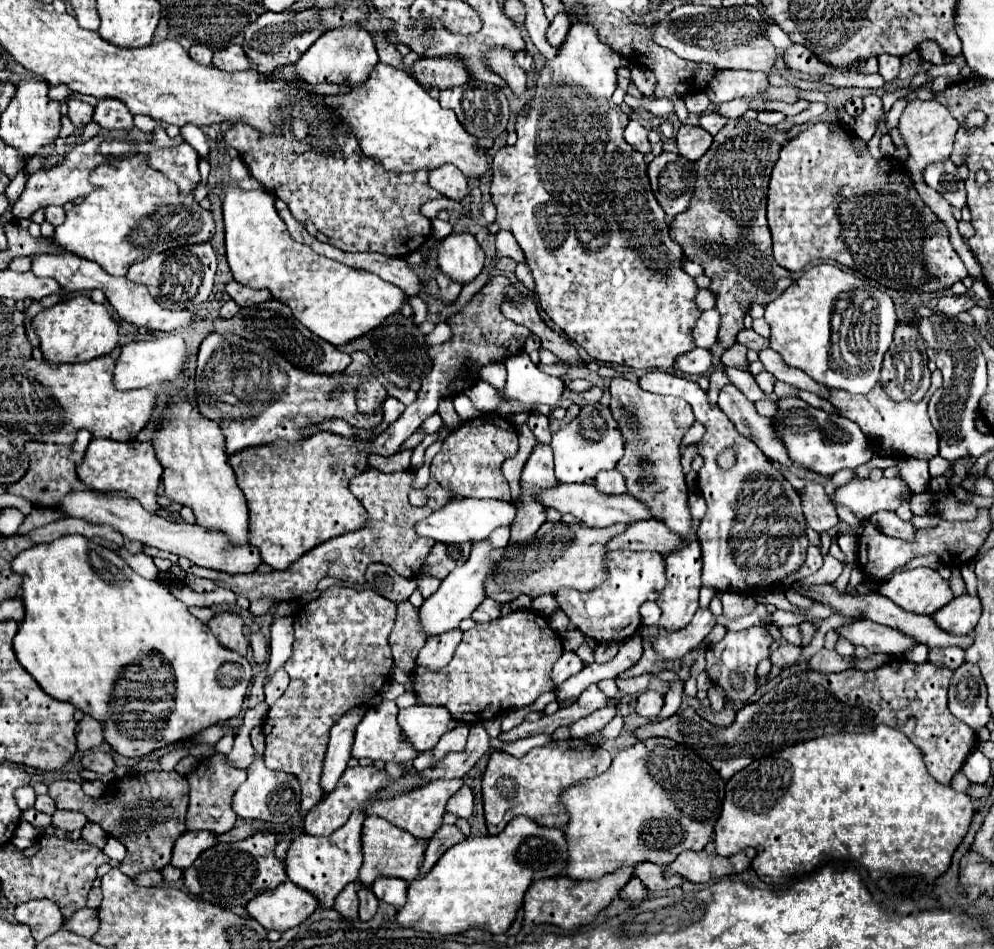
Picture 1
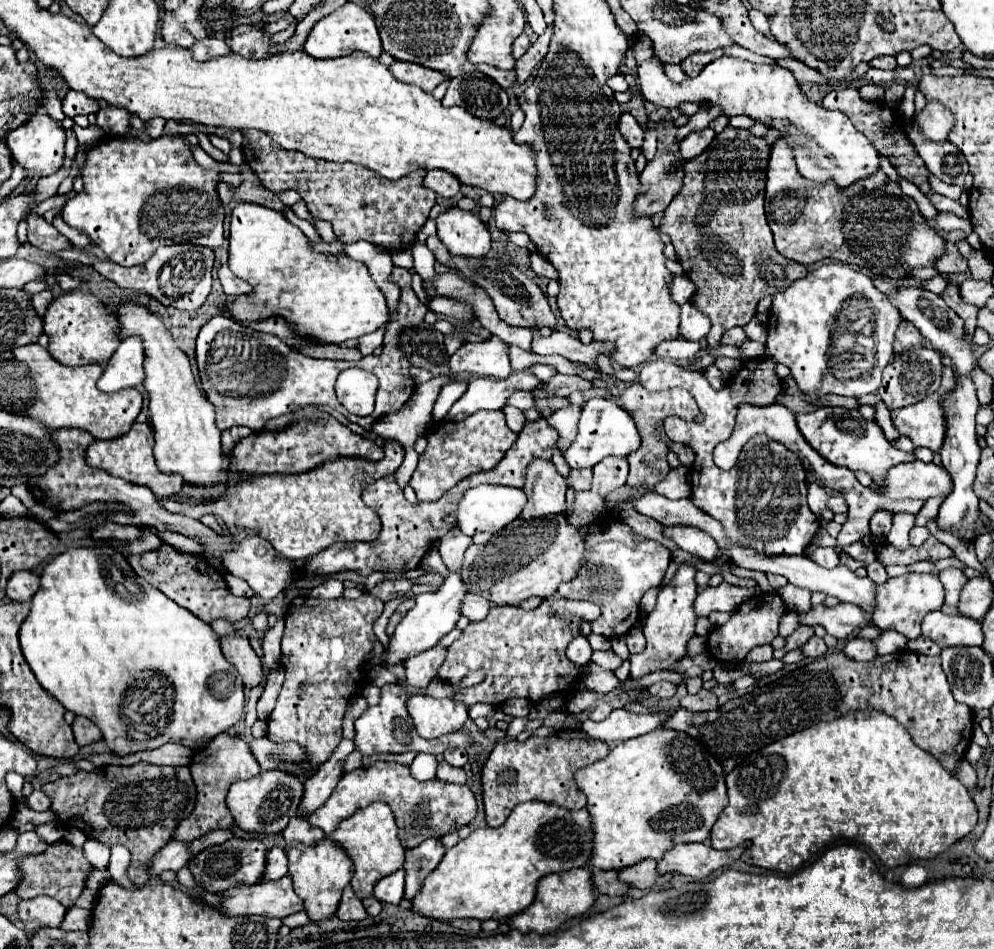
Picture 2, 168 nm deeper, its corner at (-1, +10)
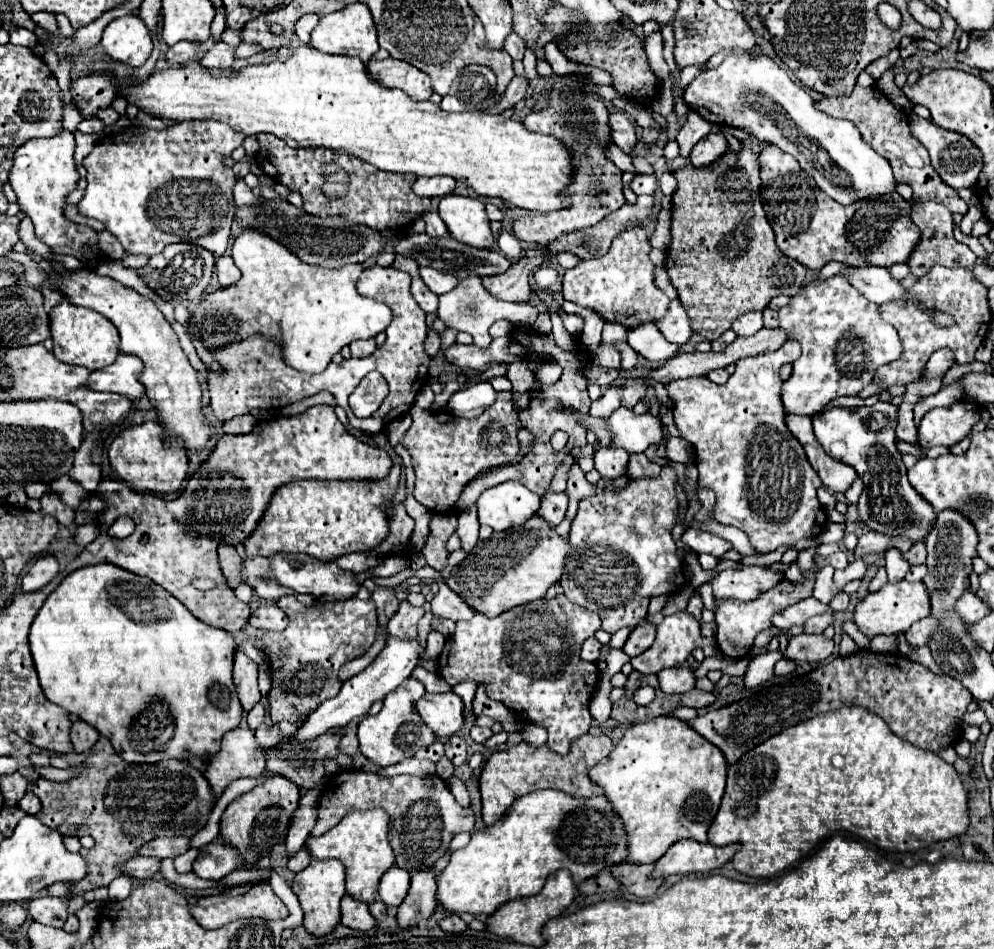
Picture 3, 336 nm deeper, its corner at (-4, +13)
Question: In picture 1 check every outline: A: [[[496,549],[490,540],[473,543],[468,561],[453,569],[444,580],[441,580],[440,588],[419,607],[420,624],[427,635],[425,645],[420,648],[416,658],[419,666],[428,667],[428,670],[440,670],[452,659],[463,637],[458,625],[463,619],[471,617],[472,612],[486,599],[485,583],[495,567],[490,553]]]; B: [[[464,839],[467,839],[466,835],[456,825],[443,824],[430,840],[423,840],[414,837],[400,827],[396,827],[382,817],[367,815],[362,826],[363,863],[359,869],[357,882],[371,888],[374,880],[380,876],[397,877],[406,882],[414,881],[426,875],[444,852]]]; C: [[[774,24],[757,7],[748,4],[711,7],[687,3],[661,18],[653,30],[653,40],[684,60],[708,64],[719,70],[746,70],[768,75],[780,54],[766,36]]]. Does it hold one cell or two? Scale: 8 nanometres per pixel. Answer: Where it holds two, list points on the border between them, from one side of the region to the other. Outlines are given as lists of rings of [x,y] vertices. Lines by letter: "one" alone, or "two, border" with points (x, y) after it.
A: two, border (457, 628), (442, 633), (427, 636)
B: two, border (428, 840), (420, 863), (421, 875)
C: one

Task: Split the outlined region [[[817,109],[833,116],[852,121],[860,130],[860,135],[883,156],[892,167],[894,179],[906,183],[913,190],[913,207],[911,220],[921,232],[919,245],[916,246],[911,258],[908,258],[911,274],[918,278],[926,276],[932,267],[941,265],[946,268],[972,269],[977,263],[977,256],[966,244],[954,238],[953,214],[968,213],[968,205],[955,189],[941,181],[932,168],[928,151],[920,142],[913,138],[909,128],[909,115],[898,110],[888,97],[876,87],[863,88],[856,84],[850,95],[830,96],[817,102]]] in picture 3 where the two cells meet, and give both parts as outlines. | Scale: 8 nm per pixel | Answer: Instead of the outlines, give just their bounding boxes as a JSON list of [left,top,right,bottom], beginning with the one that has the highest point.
[[817,84,968,214],[907,202,978,277]]

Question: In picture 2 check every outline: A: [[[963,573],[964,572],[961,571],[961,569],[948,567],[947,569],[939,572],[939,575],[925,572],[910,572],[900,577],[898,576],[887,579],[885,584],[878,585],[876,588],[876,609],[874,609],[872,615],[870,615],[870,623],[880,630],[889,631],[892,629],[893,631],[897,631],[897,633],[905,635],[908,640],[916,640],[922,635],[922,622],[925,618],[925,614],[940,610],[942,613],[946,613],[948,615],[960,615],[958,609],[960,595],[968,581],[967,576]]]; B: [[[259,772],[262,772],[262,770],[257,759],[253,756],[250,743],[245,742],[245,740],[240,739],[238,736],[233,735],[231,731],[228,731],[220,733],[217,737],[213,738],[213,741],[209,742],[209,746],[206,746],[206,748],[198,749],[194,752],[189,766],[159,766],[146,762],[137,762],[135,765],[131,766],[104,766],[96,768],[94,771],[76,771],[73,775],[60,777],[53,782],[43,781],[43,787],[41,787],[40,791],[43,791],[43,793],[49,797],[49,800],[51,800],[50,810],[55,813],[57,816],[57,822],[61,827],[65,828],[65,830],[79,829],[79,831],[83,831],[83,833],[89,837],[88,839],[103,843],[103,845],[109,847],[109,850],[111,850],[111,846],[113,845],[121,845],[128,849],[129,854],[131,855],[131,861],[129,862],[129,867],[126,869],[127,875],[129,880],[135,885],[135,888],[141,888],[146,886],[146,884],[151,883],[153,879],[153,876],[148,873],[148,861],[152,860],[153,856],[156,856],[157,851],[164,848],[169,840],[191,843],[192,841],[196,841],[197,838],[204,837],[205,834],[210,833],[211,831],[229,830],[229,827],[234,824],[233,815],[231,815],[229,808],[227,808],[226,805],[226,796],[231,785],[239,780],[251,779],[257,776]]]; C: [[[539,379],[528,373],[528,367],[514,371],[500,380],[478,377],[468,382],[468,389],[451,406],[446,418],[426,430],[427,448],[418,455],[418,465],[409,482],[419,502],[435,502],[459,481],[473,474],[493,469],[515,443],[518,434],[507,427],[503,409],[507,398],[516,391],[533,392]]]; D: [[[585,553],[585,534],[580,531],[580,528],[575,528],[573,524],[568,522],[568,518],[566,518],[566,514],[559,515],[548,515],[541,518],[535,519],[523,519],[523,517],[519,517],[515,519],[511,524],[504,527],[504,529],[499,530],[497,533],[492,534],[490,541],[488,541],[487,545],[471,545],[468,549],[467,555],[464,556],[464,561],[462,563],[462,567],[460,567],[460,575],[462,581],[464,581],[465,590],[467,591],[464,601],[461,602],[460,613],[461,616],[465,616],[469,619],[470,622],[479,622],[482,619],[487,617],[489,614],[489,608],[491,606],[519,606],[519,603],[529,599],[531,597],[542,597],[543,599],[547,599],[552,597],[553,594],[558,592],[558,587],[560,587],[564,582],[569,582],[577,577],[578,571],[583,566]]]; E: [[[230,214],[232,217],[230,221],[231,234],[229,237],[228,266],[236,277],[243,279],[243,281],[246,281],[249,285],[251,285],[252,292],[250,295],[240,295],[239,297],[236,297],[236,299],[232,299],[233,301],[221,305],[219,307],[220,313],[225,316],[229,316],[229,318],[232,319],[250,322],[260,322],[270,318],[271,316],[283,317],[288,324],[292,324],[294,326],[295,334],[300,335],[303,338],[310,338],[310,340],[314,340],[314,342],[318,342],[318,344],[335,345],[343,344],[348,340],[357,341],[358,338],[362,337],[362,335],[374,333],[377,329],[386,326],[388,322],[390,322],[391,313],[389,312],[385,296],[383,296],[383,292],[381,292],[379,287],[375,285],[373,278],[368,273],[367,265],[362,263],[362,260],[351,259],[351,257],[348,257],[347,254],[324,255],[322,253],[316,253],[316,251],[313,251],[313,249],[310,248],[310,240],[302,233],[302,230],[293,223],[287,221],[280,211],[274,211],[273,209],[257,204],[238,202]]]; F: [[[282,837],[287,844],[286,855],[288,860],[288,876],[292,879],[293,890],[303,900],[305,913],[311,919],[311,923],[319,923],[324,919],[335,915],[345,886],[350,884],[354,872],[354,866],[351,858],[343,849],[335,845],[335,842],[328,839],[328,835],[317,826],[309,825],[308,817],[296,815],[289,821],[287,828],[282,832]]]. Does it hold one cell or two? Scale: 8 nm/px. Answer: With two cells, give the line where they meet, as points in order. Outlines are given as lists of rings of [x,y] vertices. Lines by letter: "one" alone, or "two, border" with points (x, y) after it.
A: two, border (938, 575), (937, 578), (944, 589), (944, 597), (940, 609)
B: two, border (188, 766), (196, 791), (195, 803), (192, 810), (172, 832), (172, 839)
C: two, border (494, 411), (477, 410), (462, 420), (457, 421), (445, 419)
D: two, border (467, 593), (479, 593), (492, 605)
E: one
F: two, border (327, 838), (322, 838), (314, 845), (299, 842), (293, 843), (287, 848)

